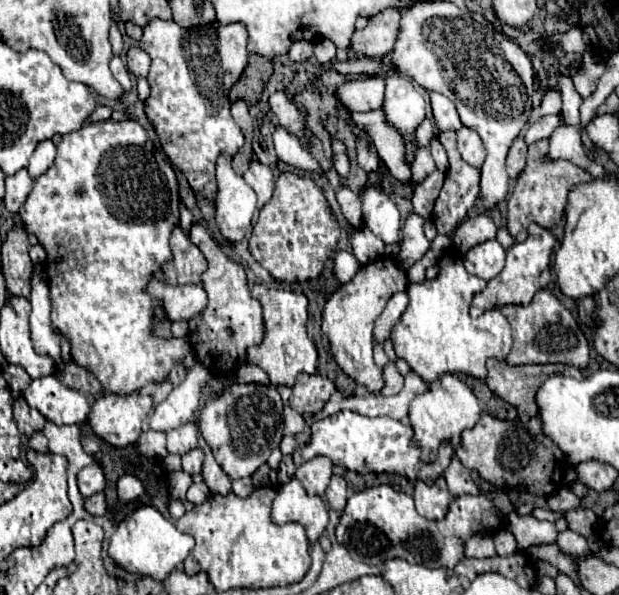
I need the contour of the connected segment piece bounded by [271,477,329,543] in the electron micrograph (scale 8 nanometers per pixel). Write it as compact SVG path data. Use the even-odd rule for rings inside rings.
M291 479L289 483L279 485L277 497L273 501L271 517L275 523L297 521L305 527L309 543L315 543L329 521L327 507L319 495L309 495L299 479Z

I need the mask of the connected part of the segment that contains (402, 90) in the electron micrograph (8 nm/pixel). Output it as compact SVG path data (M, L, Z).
M389 75L387 89L385 89L385 103L383 111L387 113L387 121L393 123L407 139L407 161L413 161L415 153L415 139L413 131L417 129L419 121L425 117L425 99L413 87L411 79L405 75Z

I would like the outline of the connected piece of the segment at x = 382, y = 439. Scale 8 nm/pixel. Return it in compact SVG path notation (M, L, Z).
M339 411L337 415L325 417L317 423L311 425L311 443L305 445L303 449L297 449L293 453L295 465L301 465L313 457L329 457L335 465L343 465L349 471L355 473L399 473L405 475L411 481L425 481L425 483L435 483L437 477L443 475L443 471L449 467L451 457L455 453L455 447L451 441L445 441L441 451L439 451L439 459L433 463L425 463L423 457L423 449L413 441L413 427L411 425L403 425L401 421L395 421L391 417L363 417L359 413L353 411Z

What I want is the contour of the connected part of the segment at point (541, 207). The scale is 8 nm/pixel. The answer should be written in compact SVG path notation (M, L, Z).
M539 141L529 147L529 157L527 157L527 167L523 169L511 199L507 201L507 229L515 237L515 241L525 241L527 239L527 227L531 223L537 223L545 229L551 229L563 219L565 211L565 201L567 201L567 191L575 183L591 181L593 177L587 175L585 169L569 163L569 161L545 161L545 141Z

